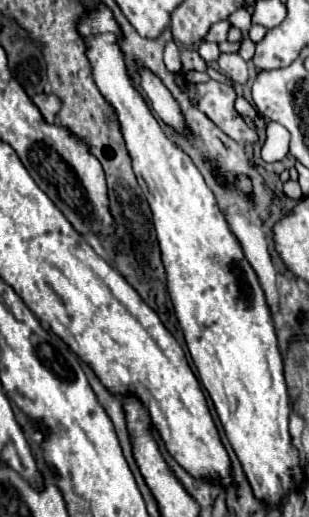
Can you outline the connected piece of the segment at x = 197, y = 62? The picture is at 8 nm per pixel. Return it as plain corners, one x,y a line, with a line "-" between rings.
187,48
181,52
181,62
183,62
183,70
205,70
205,60
199,56
197,50
193,48

